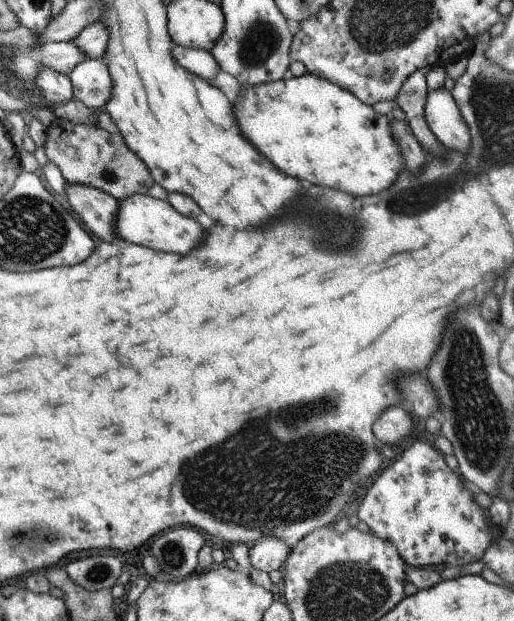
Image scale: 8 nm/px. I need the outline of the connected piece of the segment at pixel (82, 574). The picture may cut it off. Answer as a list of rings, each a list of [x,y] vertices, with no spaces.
[[[111,555],[67,559],[62,566],[73,583],[90,592],[107,590],[120,582],[121,565]]]

